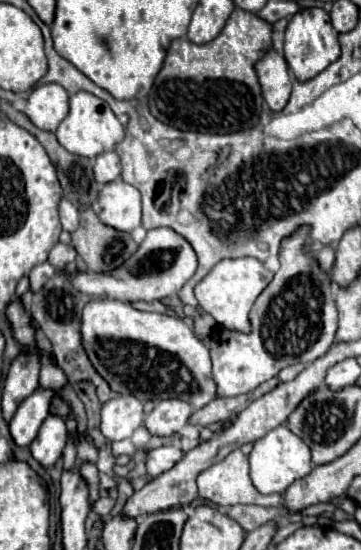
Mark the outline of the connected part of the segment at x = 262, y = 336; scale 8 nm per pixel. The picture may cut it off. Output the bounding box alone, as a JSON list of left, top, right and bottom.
[212,227,338,397]

